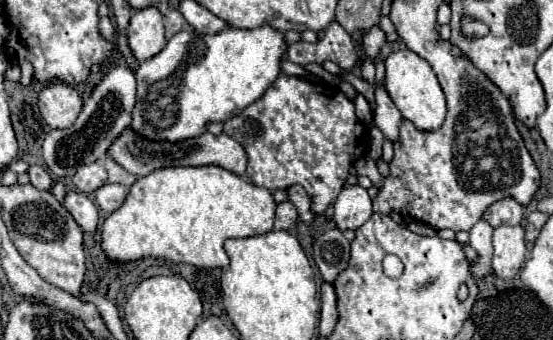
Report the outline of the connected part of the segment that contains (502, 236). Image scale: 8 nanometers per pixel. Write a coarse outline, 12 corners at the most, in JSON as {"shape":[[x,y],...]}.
{"shape":[[523,227],[493,231],[493,269],[513,279],[525,263]]}

